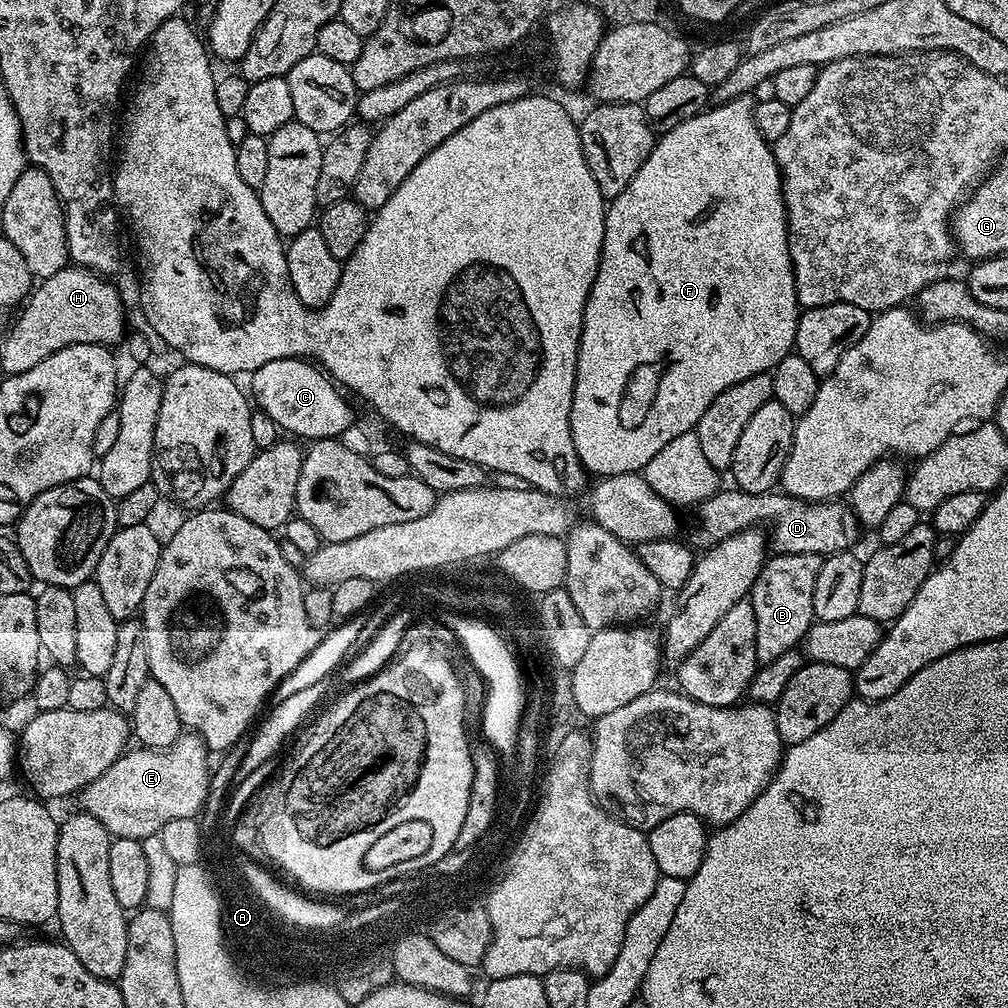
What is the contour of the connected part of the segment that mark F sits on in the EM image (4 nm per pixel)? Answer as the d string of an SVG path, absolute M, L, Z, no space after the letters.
M751 95L736 96L733 100L725 100L715 106L699 112L694 118L686 118L682 126L674 126L674 130L663 133L653 143L652 152L646 162L642 162L638 174L630 178L622 194L611 197L604 213L602 254L582 318L576 381L570 406L576 453L585 473L592 475L593 472L596 478L643 473L650 458L654 458L654 454L658 454L666 442L674 442L678 434L695 429L698 418L706 414L706 406L710 406L710 402L714 402L722 390L743 382L745 378L754 378L754 374L771 373L776 364L782 362L782 358L789 356L796 343L796 323L802 309L796 303L796 279L788 245L784 182L773 145L758 130Z

